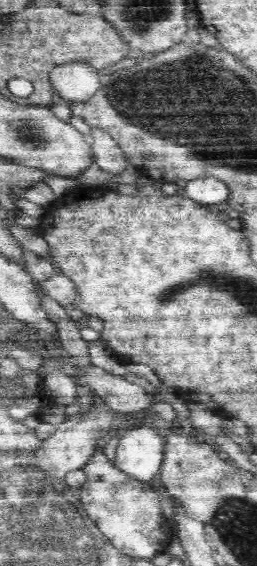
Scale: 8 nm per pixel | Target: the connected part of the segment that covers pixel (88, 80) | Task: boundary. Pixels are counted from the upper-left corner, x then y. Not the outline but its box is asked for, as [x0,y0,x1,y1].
[48,61,101,103]

